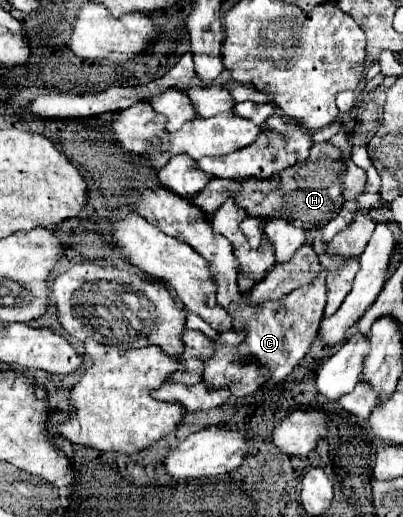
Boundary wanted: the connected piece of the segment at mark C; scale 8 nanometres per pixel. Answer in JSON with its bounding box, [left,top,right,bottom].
[137,190,327,386]

